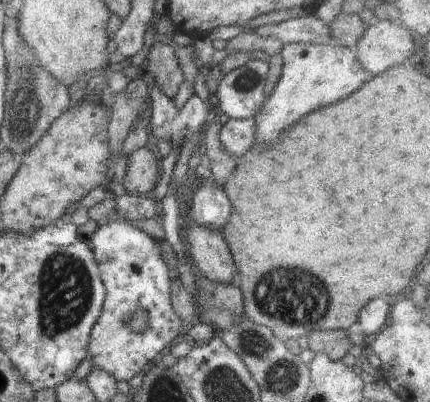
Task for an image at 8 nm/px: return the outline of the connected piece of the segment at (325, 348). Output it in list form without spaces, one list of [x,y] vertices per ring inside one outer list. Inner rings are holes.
[[[347,329],[309,332],[309,348],[315,354],[325,352],[331,359],[342,359],[353,346],[348,338],[348,333]]]

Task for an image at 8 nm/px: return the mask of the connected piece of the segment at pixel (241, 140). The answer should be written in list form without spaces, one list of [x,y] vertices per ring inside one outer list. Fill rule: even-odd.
[[[231,119],[220,130],[222,146],[239,161],[255,145],[256,131],[254,119]]]

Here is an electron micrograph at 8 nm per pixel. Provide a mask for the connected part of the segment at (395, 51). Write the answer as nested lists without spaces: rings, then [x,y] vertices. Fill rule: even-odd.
[[[376,20],[363,33],[355,53],[362,66],[378,76],[394,64],[406,62],[414,54],[413,32],[398,22]]]

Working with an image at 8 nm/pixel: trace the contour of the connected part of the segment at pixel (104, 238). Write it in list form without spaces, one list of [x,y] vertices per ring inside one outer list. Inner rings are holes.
[[[116,219],[102,227],[97,227],[87,242],[97,260],[98,270],[107,290],[102,312],[91,330],[91,342],[87,348],[87,354],[92,356],[92,369],[105,370],[115,378],[116,382],[117,380],[129,381],[169,351],[172,340],[180,334],[181,318],[174,312],[171,305],[175,274],[162,256],[157,241],[138,228],[132,221]],[[142,310],[147,314],[147,319],[143,329],[135,331],[129,322]]]

